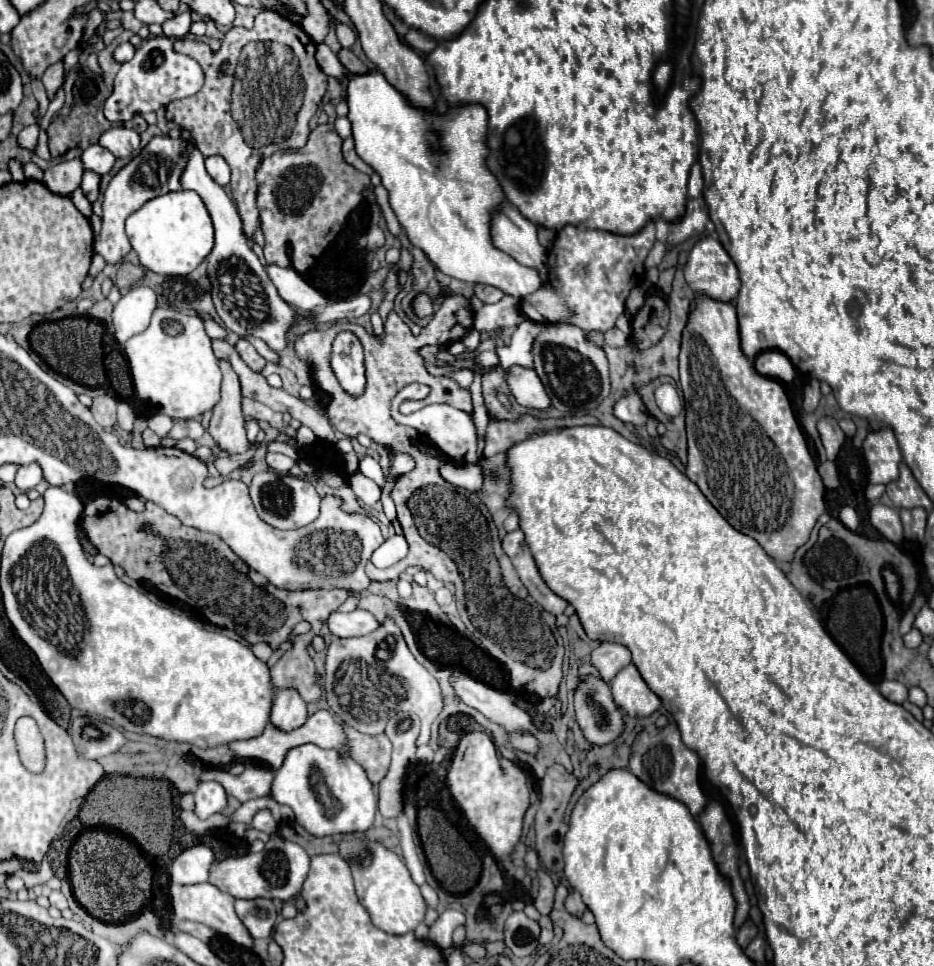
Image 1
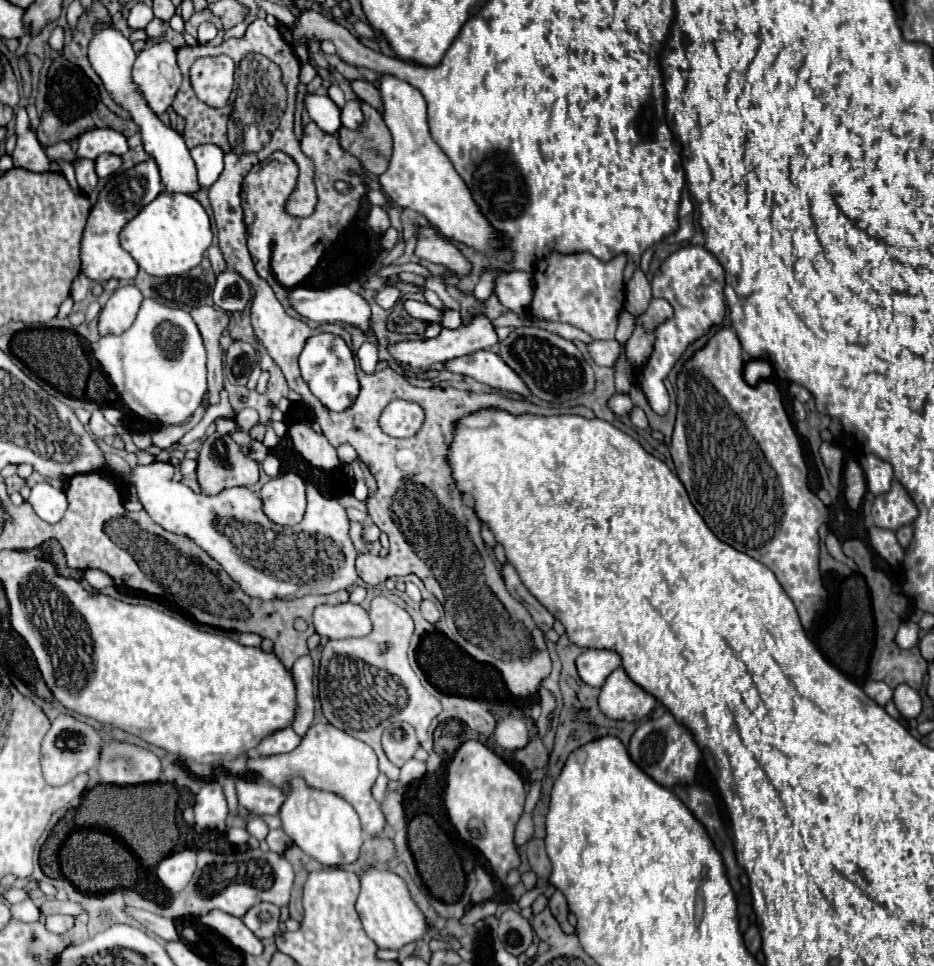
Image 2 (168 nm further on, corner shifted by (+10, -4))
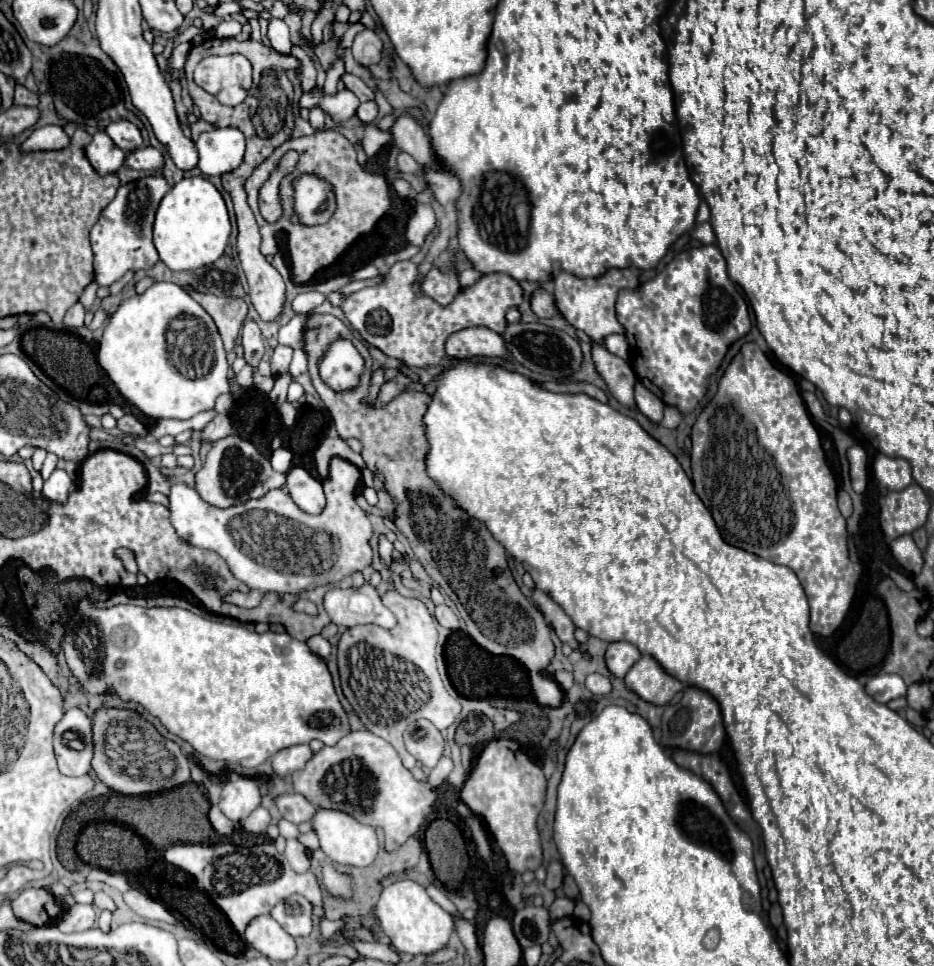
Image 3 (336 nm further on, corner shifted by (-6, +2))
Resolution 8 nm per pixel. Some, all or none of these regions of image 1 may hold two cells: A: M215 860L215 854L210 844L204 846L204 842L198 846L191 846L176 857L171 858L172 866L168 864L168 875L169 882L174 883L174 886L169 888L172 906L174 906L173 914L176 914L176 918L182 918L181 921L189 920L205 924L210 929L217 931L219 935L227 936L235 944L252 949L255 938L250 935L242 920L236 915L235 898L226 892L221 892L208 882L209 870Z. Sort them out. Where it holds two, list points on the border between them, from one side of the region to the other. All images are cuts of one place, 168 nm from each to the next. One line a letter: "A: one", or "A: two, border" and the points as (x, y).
A: two, border (207, 881), (191, 884), (174, 883)

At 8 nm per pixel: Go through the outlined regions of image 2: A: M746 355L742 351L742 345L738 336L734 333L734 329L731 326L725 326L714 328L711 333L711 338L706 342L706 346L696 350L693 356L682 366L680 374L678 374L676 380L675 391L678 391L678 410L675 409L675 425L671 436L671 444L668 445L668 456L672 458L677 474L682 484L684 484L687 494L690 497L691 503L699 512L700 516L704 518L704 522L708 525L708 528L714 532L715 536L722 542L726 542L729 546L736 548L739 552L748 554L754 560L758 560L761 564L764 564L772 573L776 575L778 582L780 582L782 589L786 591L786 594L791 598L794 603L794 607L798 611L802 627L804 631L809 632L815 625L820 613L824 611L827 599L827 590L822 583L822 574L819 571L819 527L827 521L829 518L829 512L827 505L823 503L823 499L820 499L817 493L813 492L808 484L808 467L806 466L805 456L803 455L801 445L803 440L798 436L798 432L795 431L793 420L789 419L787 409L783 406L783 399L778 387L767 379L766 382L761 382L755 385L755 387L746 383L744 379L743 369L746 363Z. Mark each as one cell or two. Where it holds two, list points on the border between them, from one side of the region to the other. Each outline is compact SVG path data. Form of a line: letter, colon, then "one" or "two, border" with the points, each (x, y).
A: one

